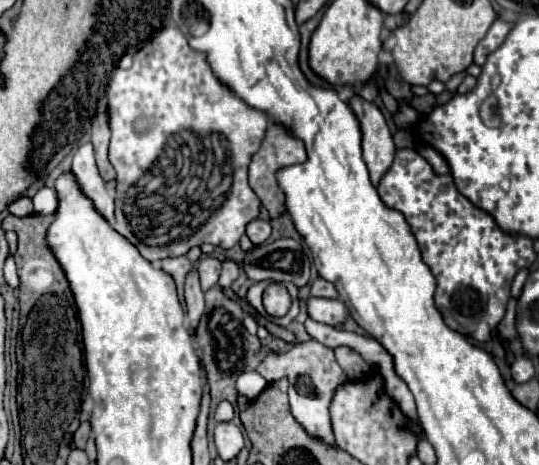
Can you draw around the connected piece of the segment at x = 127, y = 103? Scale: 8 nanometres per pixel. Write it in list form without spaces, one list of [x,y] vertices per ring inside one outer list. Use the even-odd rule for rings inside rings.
[[[164,27],[134,55],[130,69],[114,71],[106,97],[112,131],[110,163],[118,173],[114,229],[136,245],[148,261],[186,255],[190,247],[202,243],[220,245],[222,249],[234,247],[244,235],[246,223],[256,219],[260,211],[260,199],[248,187],[248,163],[260,149],[270,123],[268,115],[246,105],[228,85],[218,81],[206,61],[206,53],[192,49],[178,27]]]

